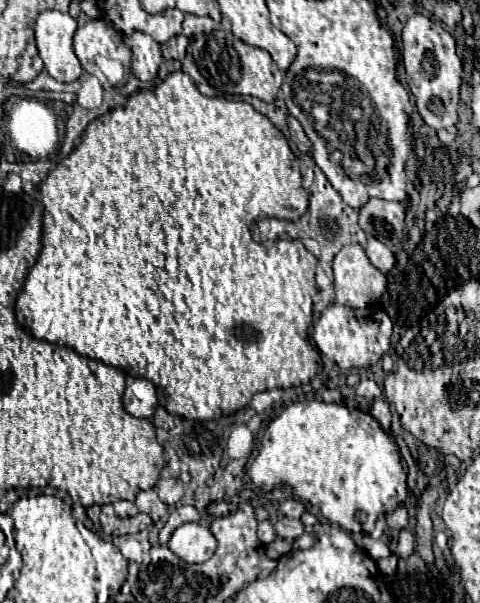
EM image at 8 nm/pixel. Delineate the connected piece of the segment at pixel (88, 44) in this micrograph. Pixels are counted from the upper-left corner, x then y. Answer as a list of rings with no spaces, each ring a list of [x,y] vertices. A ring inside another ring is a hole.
[[[93,19],[79,27],[73,37],[73,49],[83,69],[91,75],[97,73],[95,55],[105,55],[109,59],[117,59],[125,69],[131,65],[131,51],[123,43],[123,35],[113,29],[105,19]]]

